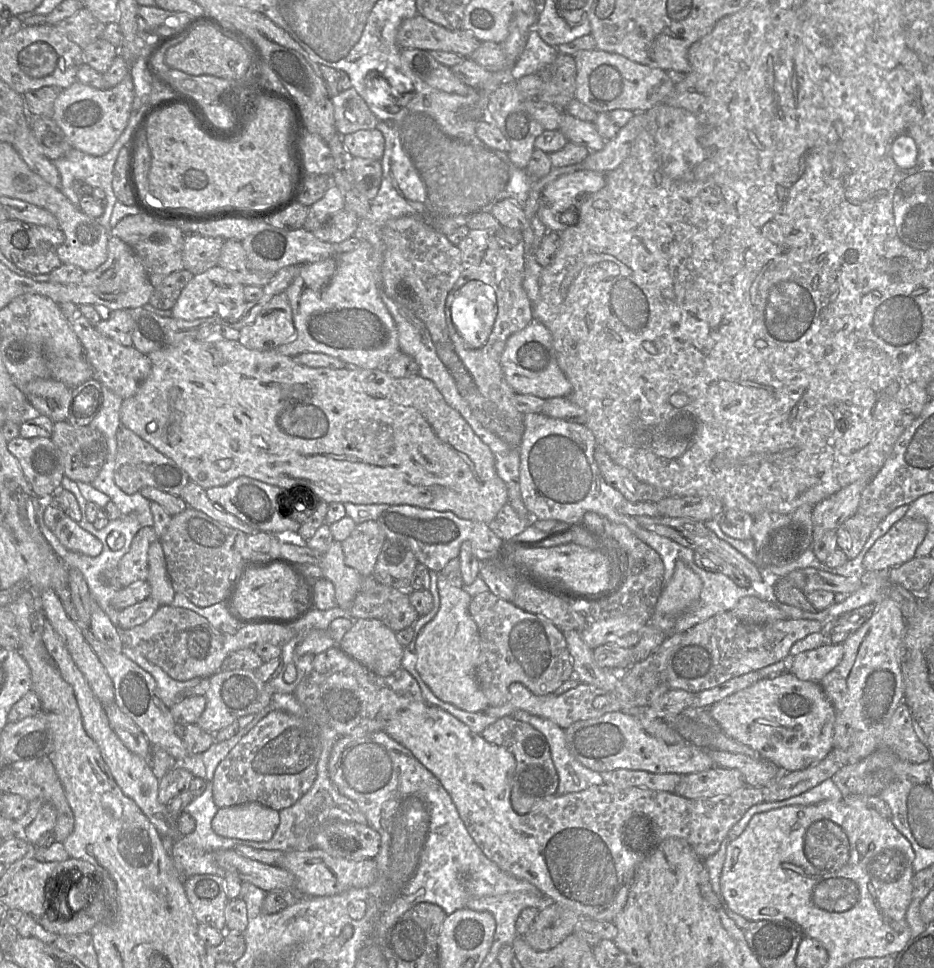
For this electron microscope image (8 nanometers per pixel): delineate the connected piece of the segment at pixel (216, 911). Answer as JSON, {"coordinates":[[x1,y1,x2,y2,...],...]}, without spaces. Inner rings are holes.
{"coordinates":[[195,875,184,879,184,888,199,924,206,924,226,932,225,908,229,899,225,893,224,875]]}

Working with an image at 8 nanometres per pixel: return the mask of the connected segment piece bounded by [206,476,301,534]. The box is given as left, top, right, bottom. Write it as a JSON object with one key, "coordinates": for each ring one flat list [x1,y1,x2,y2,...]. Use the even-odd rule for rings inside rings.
{"coordinates":[[245,476,238,477,225,486,206,490,208,498,213,503,219,504,253,529,272,534,297,534,301,524,290,519,288,512,283,509,282,492,283,490,277,486]]}

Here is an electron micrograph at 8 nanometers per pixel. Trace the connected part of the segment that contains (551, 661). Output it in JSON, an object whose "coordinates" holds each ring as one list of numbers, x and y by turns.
{"coordinates":[[490,590,472,598,469,612,480,635,480,654,476,662,476,680,486,696,489,706,500,707,510,700,510,686,522,684,536,696,553,694,564,682,571,679,573,664,563,632,542,615,527,612,506,601]]}

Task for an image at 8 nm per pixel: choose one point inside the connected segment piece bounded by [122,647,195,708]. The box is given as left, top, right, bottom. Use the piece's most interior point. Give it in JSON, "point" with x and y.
{"point":[170,691]}

